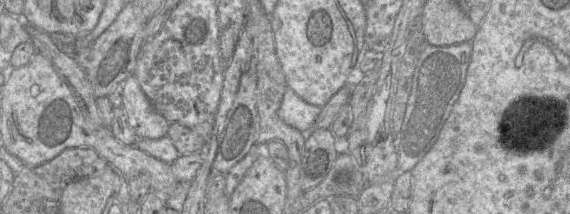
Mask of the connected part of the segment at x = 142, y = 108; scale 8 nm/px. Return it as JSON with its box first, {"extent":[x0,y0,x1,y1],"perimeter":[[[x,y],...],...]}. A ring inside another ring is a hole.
{"extent":[122,74,170,139],"perimeter":[[[133,74],[125,81],[122,107],[139,139],[167,136],[170,123],[155,110]]]}

